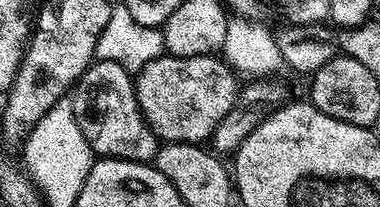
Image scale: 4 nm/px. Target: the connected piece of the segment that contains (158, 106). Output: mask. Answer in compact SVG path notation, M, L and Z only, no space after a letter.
M209 54L155 58L134 75L133 81L143 118L163 142L206 143L217 124L235 107L241 89L240 79L226 61Z

